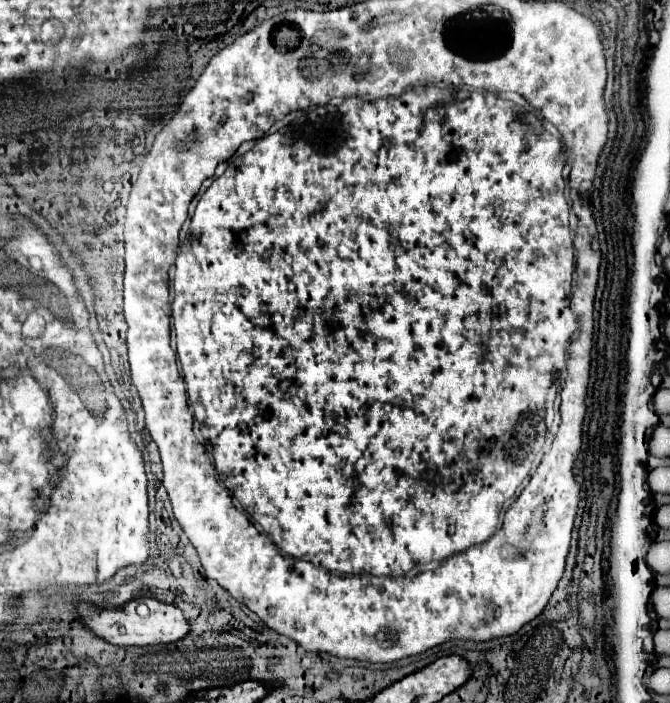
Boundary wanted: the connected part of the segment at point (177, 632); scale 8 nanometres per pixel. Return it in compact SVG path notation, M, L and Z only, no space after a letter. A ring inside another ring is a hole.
M141 598L141 600L131 600L121 608L95 608L91 604L81 604L79 606L79 616L81 620L101 638L105 638L111 644L119 646L151 646L151 644L173 644L183 640L189 634L189 622L185 614L173 606L159 602L155 598ZM147 604L149 606L149 616L139 616L137 606Z

